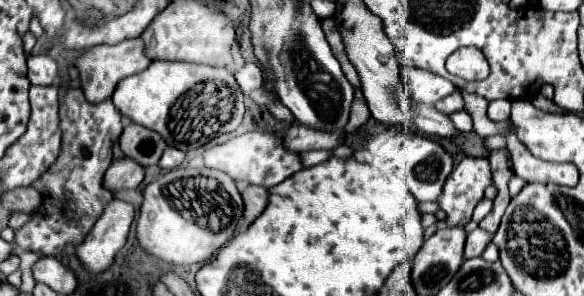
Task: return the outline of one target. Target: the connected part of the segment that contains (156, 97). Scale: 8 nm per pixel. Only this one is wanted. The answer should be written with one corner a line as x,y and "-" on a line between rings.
153,61
145,71
123,79
113,97
113,105
133,123
157,131
167,145
181,151
197,149
217,137
221,127
231,121
243,93
235,77
225,69
213,69
195,63

